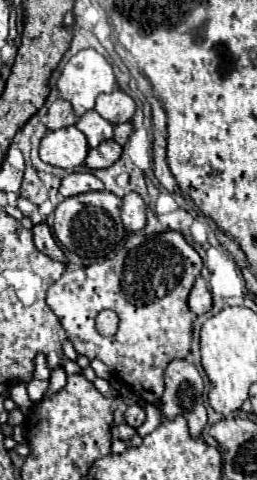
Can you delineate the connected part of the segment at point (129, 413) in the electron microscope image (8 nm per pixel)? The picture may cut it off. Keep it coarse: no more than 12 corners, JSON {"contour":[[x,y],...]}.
{"contour":[[128,405],[124,421],[138,429],[146,419],[140,405]]}

